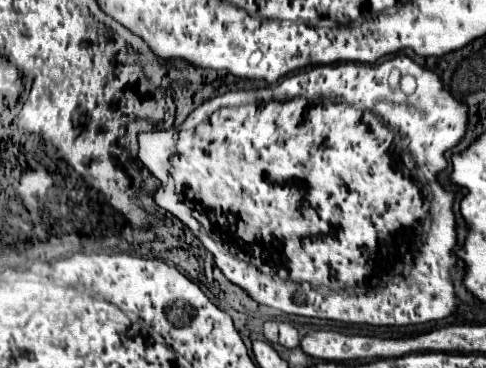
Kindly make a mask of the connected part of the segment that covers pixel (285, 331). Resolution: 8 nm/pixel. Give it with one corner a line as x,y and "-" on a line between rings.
280,322
280,340
278,342
286,348
296,348
300,344
300,334
292,324

